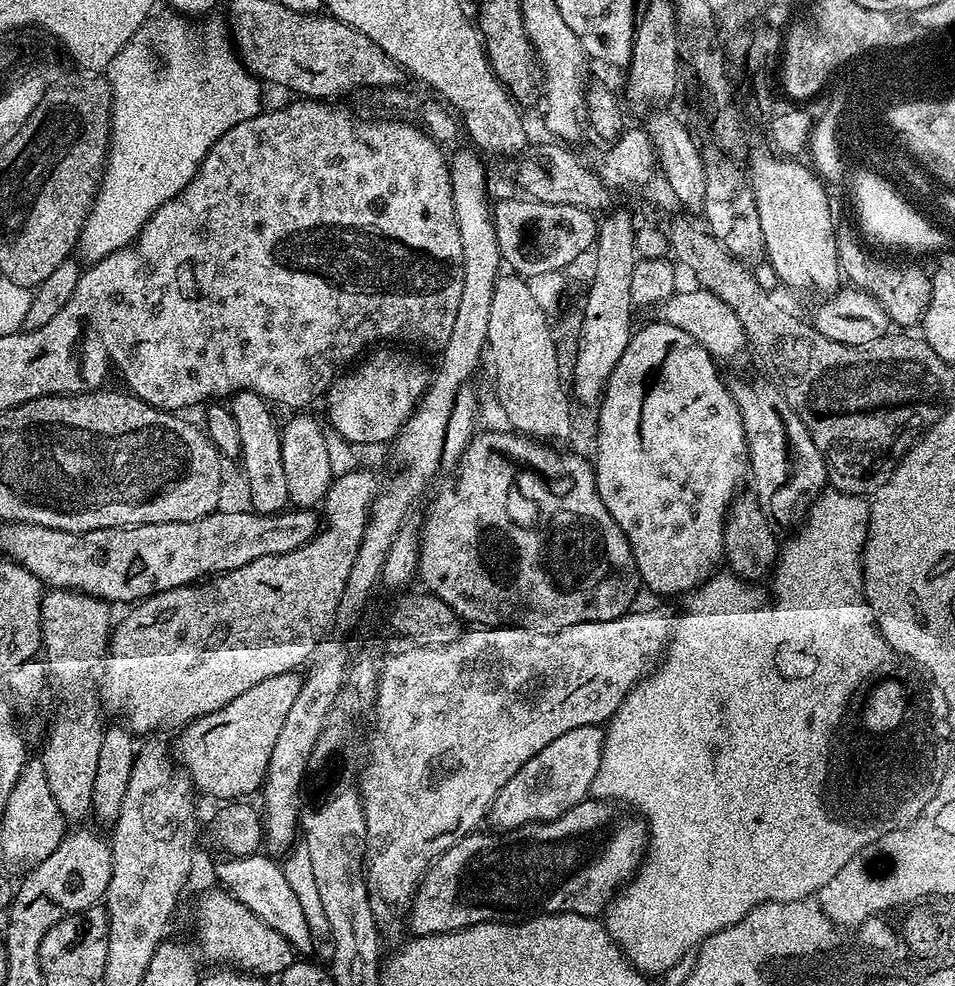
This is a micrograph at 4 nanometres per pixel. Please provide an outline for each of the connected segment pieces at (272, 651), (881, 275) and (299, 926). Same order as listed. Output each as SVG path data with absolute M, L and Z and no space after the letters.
M355 470L335 477L322 501L322 509L324 508L325 512L323 512L322 527L309 544L303 544L298 550L290 550L286 554L254 558L254 562L246 562L246 566L238 566L227 574L217 575L207 582L189 584L187 588L171 588L153 596L147 596L135 606L129 607L125 611L129 612L125 614L124 621L121 624L119 621L112 629L108 642L108 655L104 657L102 675L98 680L98 691L103 707L107 711L109 708L110 711L124 716L120 717L123 723L136 734L152 732L155 728L162 727L163 724L187 726L199 716L205 716L214 710L222 710L222 706L226 706L226 702L234 702L234 698L238 698L238 694L246 694L246 690L250 690L250 686L258 686L258 682L266 682L266 678L274 678L274 674L286 674L303 669L314 656L320 641L329 635L330 629L333 627L339 599L342 598L342 592L346 590L346 578L350 578L354 558L358 554L360 543L364 538L364 528L368 525L372 503L380 491L382 491L381 481L376 481L376 476L372 472Z
M841 231L836 237L840 267L847 283L870 293L883 306L893 325L901 324L908 330L911 324L919 325L932 301L932 277L925 267L916 264L891 264L872 252L867 252L850 233Z
M257 852L244 857L225 857L216 868L222 882L221 887L242 902L250 911L272 930L277 930L298 954L308 954L316 939L304 915L299 899L296 897L284 874L283 867L272 859Z

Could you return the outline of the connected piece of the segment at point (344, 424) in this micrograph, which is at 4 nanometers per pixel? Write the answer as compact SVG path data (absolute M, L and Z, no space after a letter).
M396 351L400 352L380 352L361 368L345 371L326 393L331 431L353 446L395 441L401 426L412 417L412 411L428 389L429 369L427 372L414 357L407 356L404 353L407 351Z

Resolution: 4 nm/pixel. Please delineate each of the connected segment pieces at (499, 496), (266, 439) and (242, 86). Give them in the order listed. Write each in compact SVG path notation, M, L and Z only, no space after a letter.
M507 430L508 432L484 432L472 437L470 446L462 454L462 458L455 465L456 477L453 480L448 480L436 492L436 497L432 500L432 505L428 508L428 517L424 520L424 528L419 529L420 533L420 562L418 565L419 579L424 579L423 587L432 595L442 598L442 602L446 602L446 606L450 606L456 611L456 615L461 621L467 622L472 626L507 626L510 628L525 628L526 630L534 630L538 634L554 634L558 630L566 630L566 626L578 626L584 622L610 622L614 618L624 615L633 607L632 604L636 600L636 591L641 591L640 575L636 569L634 562L634 554L630 550L630 542L626 538L626 534L622 534L622 530L618 526L618 522L614 522L614 518L610 514L610 510L606 510L606 506L602 502L602 498L598 494L598 486L596 485L596 473L593 465L588 464L576 452L559 452L559 447L553 446L548 442L533 440L530 436L522 436L515 430Z
M246 390L232 394L228 409L238 427L239 459L248 480L249 507L260 515L272 515L283 511L290 502L289 491L282 467L280 428L274 422L269 403L258 393Z
M156 14L147 19L133 34L132 40L126 42L118 51L118 54L114 54L114 58L107 66L106 79L112 88L112 129L108 134L108 159L104 162L104 174L100 178L99 188L96 189L92 209L88 211L88 217L80 231L78 256L80 252L84 262L101 260L111 252L116 252L119 248L127 248L129 244L133 243L144 229L144 223L155 214L158 208L166 202L170 202L192 181L194 174L200 168L201 162L206 158L206 154L214 146L214 142L220 140L222 134L226 134L226 130L238 126L238 122L246 122L262 111L262 104L260 104L261 81L244 67L244 63L241 62L239 55L234 51L233 45L226 37L221 21L219 24L218 21L212 20L209 24L202 25L201 28L195 28L191 24L193 21L183 15L169 15L158 16Z

